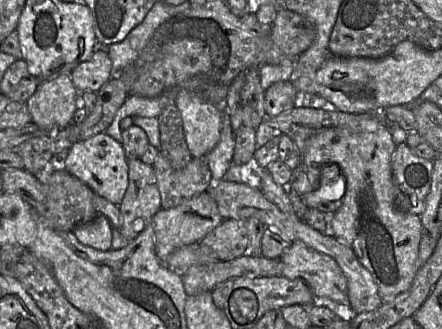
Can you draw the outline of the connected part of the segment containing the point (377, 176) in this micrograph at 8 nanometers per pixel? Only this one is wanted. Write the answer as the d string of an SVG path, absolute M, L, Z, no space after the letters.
M381 122L373 132L354 132L344 128L326 128L315 132L301 154L312 190L320 186L324 166L336 164L344 178L342 205L328 217L330 234L353 249L360 263L369 271L384 299L393 299L406 291L420 269L419 246L423 235L420 215L400 212L395 206L398 186L392 173L396 145L389 124Z

